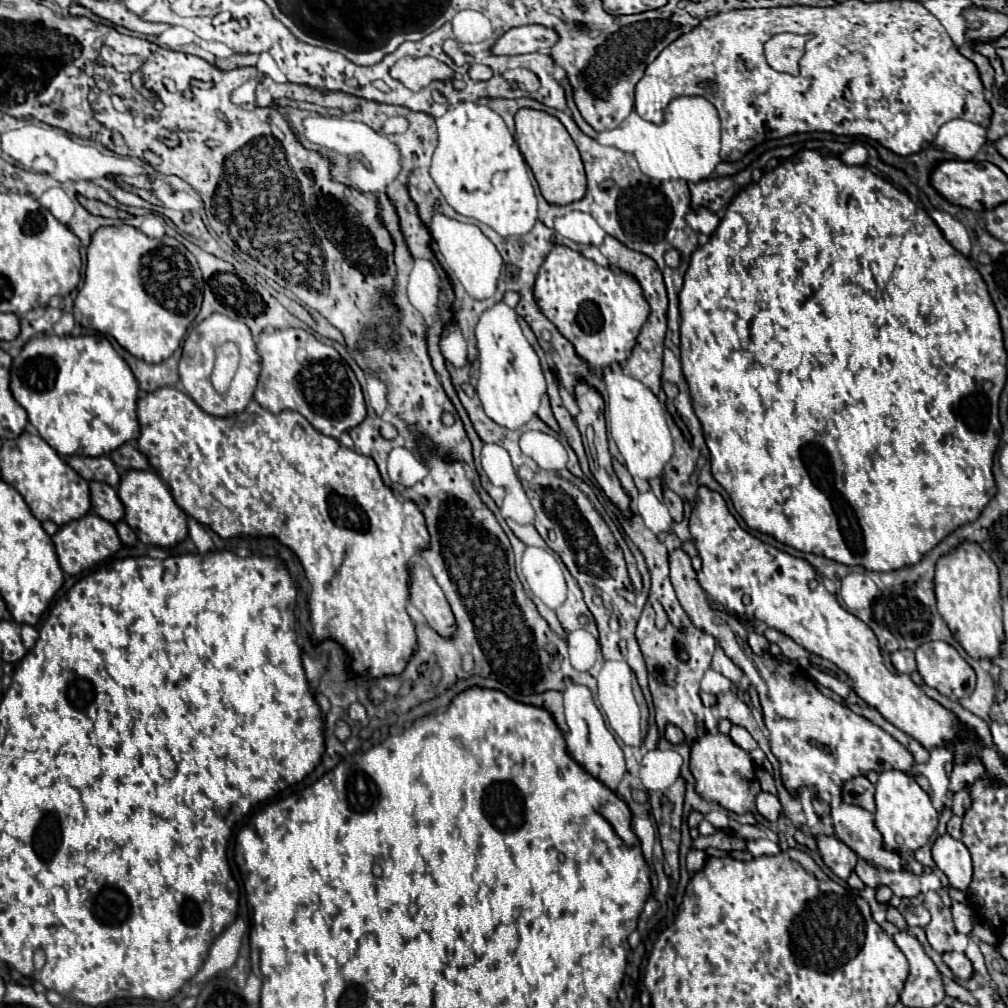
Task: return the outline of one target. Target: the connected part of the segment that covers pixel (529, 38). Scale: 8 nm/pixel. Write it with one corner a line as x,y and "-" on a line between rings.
532,24
532,26
520,26
512,28
506,34
502,34
490,48
494,56
518,56
518,54
530,54
538,50
548,50
558,36
554,30
548,30
544,26

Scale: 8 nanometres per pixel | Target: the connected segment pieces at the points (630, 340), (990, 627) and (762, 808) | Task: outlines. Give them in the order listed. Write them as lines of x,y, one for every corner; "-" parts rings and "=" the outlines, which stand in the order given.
558,244
540,266
534,284
534,300
540,312
560,330
560,334
564,334
564,338
568,338
568,342
572,342
576,354
588,364
592,374
604,374
604,370
612,364
622,364
628,360
632,346
636,346
636,334
640,334
640,328
650,314
648,302
642,296
642,288
632,276
624,272
612,272
610,268
600,268
596,262
586,260
582,254
=
962,542
956,550
942,556
936,564
938,612
952,630
954,638
974,660
994,660
1002,654
1002,598
998,568
992,558
972,542
=
760,792
756,796
756,810
768,820
768,822
776,822
780,816
780,802
774,794
770,792

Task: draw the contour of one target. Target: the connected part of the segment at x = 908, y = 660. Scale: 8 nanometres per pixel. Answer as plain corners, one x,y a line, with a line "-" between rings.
898,650
892,654
892,664
902,674
912,674
916,670
916,658
912,650

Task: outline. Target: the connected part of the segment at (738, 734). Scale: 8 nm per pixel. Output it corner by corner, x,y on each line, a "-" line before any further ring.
732,726
732,730
730,730
730,738
734,740
734,744
738,744
742,750
746,750
746,752
752,752
754,748
758,748
758,744
756,744
756,740
748,734
748,730
744,730
742,726

